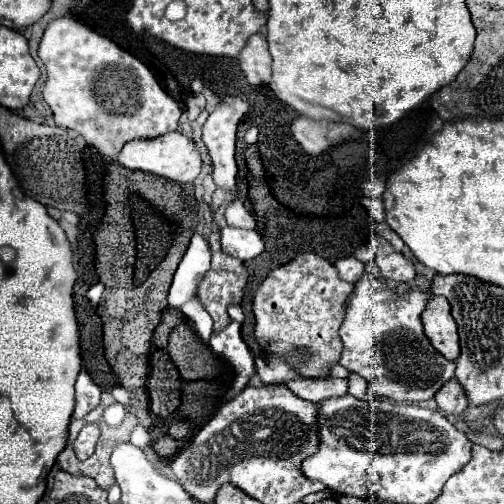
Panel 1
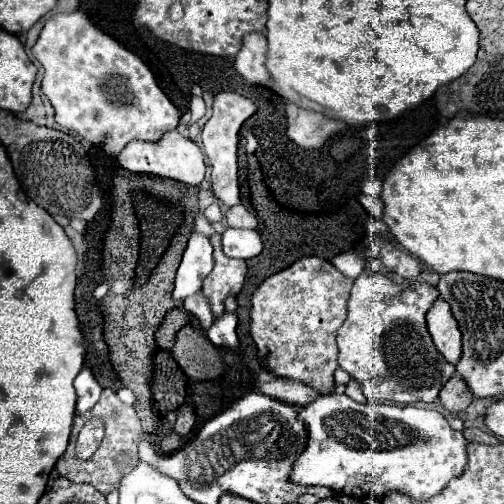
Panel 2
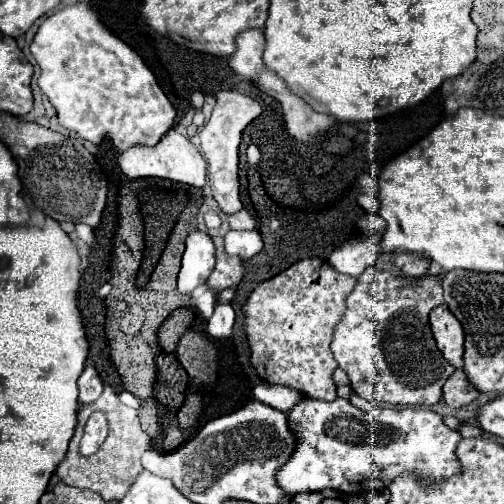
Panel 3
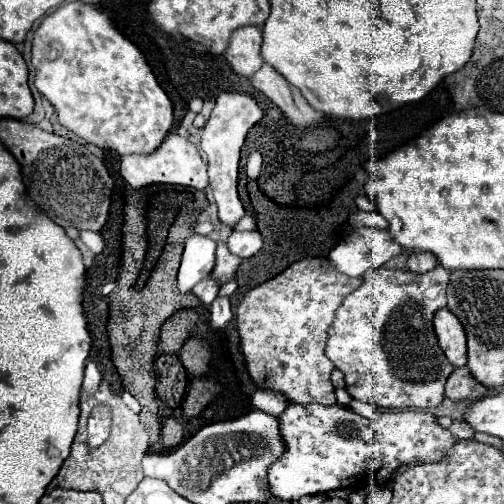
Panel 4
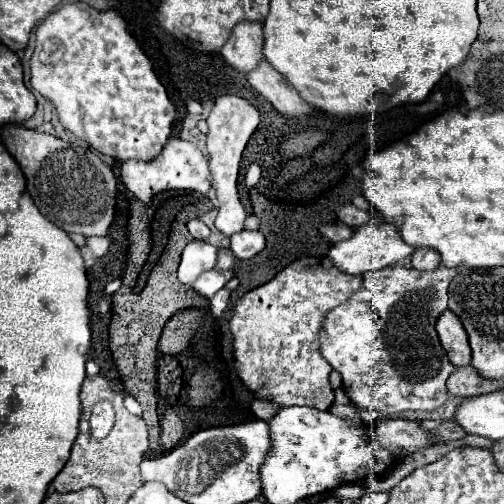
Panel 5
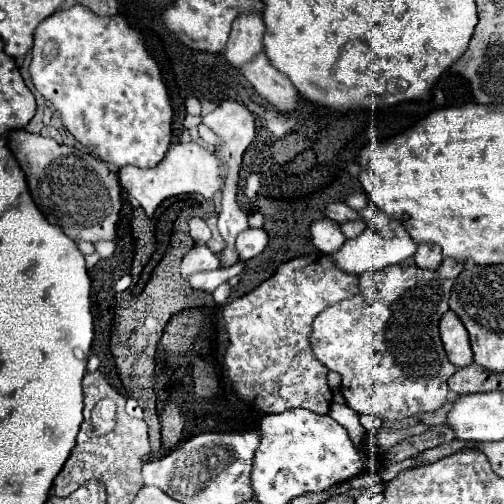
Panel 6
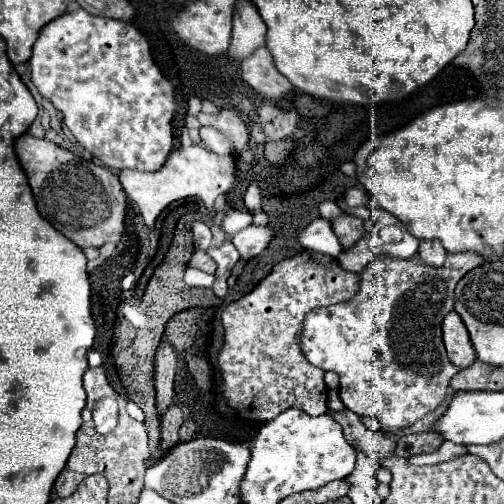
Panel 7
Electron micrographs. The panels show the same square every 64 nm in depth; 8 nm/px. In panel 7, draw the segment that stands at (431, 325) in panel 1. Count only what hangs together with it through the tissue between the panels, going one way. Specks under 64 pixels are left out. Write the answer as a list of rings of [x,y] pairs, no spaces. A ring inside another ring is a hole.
[[[450,312],[444,318],[442,332],[444,332],[444,344],[446,344],[450,362],[456,364],[458,368],[468,368],[470,364],[474,364],[476,350],[470,342],[470,336],[468,336],[468,330],[466,330],[462,318],[456,312]]]

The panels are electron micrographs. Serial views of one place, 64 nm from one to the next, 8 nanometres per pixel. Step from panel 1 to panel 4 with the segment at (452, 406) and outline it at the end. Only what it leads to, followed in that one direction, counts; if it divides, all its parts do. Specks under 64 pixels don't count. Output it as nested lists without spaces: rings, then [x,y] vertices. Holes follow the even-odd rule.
[[[456,368],[448,382],[446,382],[446,396],[454,402],[460,400],[480,400],[482,396],[486,396],[490,388],[486,388],[484,384],[476,382],[474,376],[470,374],[468,368]]]

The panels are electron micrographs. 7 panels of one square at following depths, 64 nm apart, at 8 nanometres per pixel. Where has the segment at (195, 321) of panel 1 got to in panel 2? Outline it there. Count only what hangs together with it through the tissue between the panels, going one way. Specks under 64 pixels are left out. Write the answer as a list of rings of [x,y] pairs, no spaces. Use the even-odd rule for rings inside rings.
[[[196,292],[196,294],[188,296],[188,298],[184,300],[184,308],[186,308],[192,316],[196,316],[196,318],[200,320],[200,324],[202,324],[204,330],[208,330],[208,324],[212,324],[212,310],[210,310],[208,298],[206,298],[202,292]]]

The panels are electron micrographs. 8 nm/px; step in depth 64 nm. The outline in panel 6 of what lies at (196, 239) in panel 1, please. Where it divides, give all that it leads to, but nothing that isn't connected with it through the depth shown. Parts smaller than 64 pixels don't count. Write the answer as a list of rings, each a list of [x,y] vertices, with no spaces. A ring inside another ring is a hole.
[[[196,244],[182,260],[182,276],[190,276],[192,272],[198,272],[198,270],[216,270],[220,268],[220,260],[214,252],[208,250],[208,246],[200,246]]]

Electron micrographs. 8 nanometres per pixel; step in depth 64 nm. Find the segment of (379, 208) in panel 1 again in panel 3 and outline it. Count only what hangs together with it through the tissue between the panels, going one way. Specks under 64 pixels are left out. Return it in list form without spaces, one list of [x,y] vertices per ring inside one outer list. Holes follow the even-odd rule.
[[[360,194],[360,196],[358,196],[358,204],[360,204],[362,209],[367,213],[376,214],[378,208],[380,208],[378,200],[376,200],[374,196],[370,196],[370,194]]]

